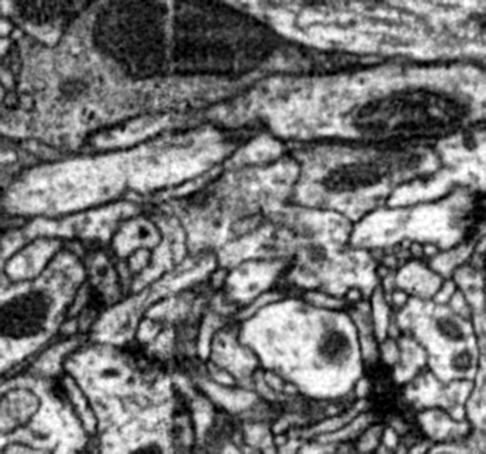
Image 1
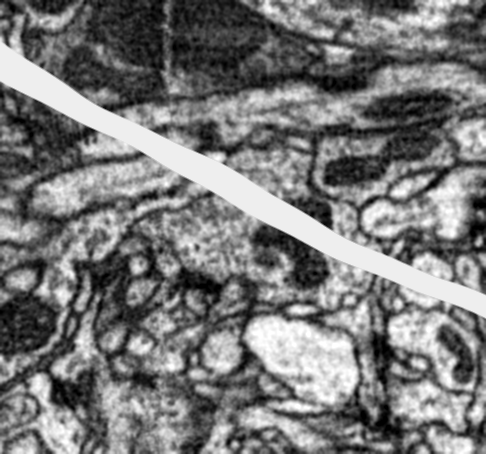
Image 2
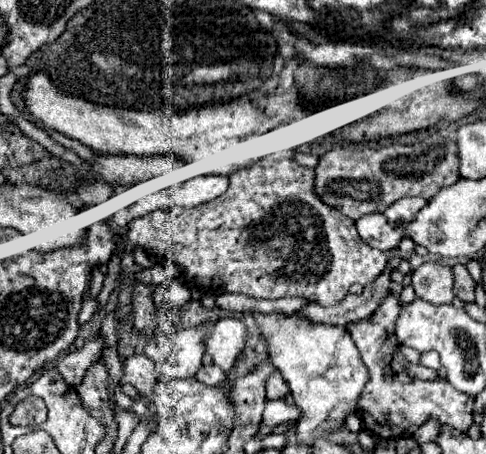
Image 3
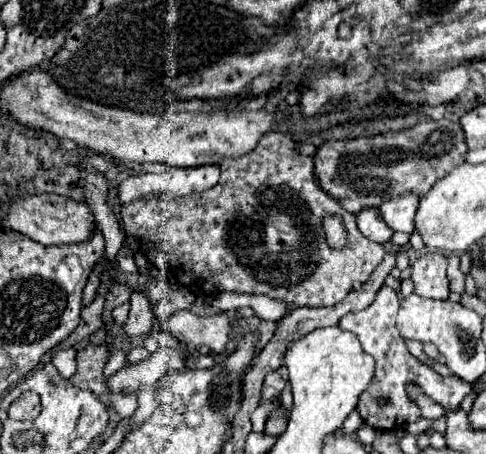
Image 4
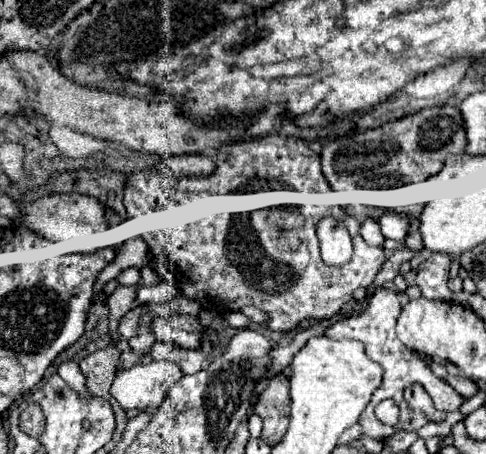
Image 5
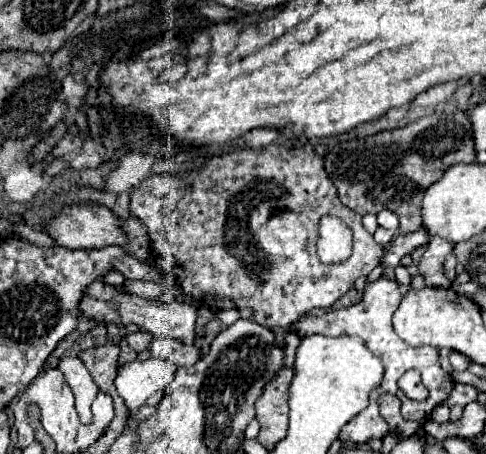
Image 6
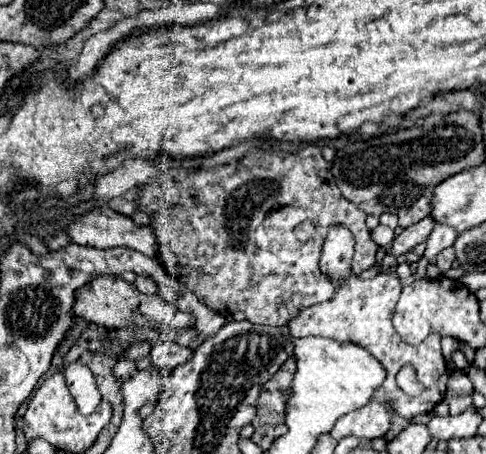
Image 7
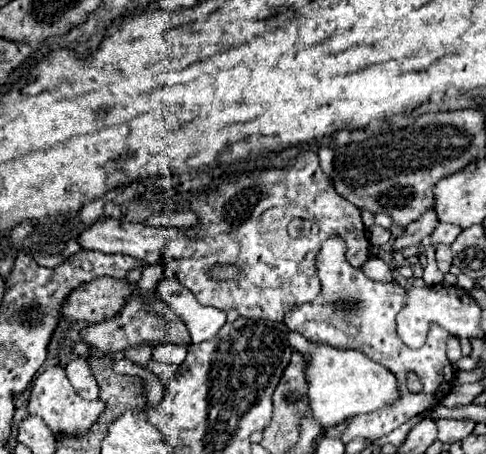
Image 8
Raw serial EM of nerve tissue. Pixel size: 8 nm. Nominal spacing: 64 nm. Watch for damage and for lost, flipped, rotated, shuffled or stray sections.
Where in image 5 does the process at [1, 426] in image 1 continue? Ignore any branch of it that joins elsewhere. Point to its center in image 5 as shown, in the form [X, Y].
[32, 422]

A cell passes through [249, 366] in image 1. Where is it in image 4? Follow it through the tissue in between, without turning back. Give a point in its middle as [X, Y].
[193, 331]

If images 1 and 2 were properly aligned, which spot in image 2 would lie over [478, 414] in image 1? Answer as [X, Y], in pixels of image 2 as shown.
[476, 426]

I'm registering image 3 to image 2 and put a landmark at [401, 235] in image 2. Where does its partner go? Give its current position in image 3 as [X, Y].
[401, 249]

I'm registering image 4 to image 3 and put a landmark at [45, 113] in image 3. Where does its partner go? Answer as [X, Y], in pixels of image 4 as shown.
[45, 121]

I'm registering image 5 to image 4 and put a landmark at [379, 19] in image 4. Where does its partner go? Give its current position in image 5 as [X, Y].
[378, 9]

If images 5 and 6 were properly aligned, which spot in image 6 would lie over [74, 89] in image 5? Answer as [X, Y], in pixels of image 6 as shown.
[76, 96]

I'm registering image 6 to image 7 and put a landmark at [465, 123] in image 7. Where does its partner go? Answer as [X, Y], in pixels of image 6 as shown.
[462, 119]

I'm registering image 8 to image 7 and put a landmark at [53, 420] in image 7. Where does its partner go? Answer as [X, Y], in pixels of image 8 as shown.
[49, 407]

